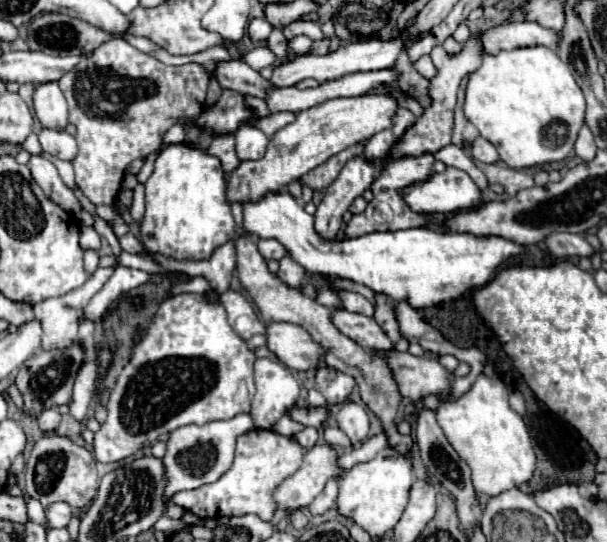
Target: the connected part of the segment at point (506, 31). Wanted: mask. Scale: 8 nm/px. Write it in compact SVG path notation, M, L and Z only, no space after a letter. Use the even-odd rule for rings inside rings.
M520 21L520 23L502 23L488 31L482 31L484 53L498 53L502 49L516 49L516 47L532 47L544 45L548 49L556 49L560 35L552 29L546 29L534 21Z

